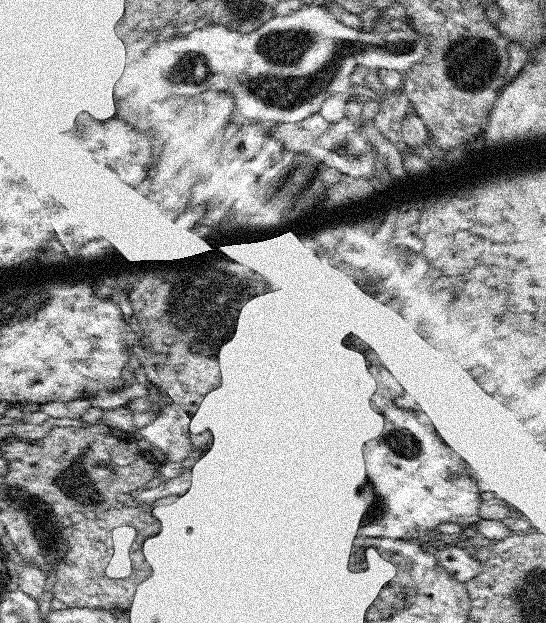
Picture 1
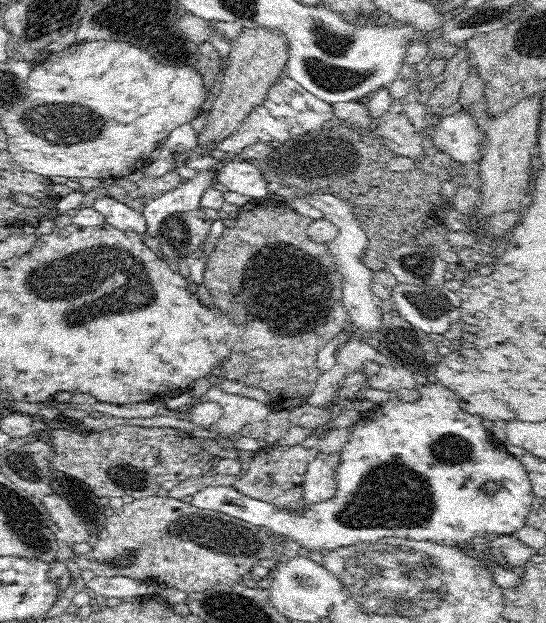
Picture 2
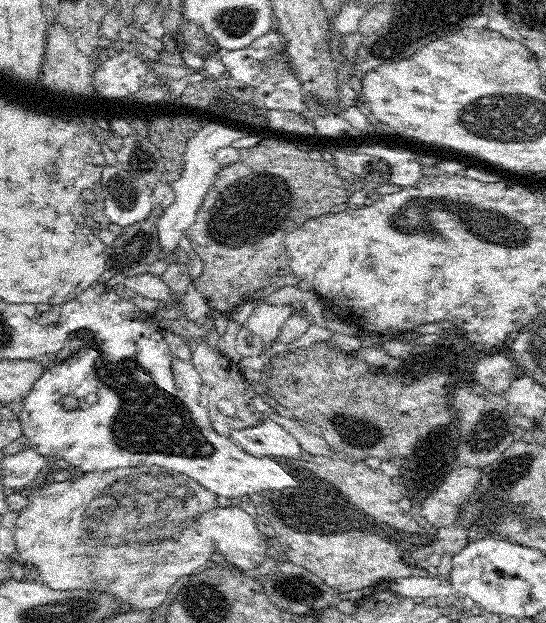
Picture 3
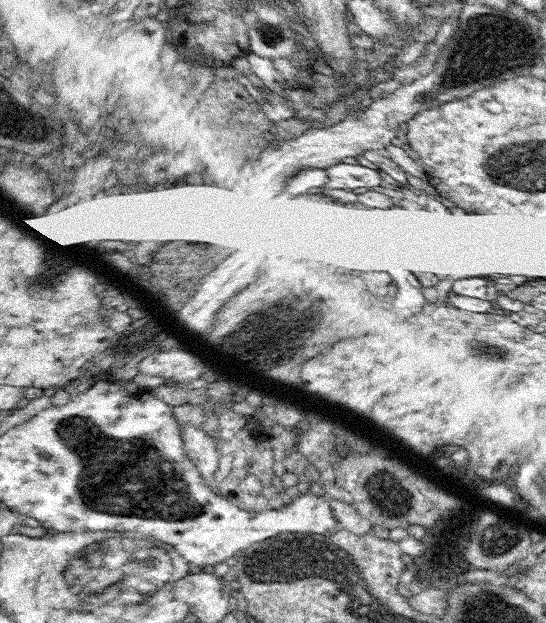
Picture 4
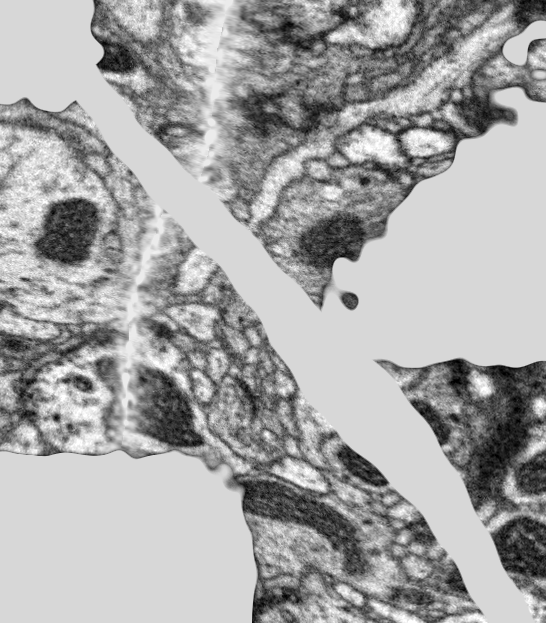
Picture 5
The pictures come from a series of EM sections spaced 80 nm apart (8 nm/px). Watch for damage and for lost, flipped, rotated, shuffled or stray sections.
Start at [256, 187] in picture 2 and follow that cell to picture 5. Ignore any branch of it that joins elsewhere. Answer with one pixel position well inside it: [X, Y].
[417, 142]

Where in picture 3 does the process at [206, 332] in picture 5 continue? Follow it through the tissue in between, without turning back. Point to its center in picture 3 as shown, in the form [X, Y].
[145, 284]

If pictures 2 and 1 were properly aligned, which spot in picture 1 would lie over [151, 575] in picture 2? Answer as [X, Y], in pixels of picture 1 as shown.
[125, 603]

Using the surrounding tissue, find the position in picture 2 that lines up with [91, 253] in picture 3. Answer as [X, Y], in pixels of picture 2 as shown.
[455, 367]

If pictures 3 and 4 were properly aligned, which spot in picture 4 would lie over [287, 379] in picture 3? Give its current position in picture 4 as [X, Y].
[336, 447]

